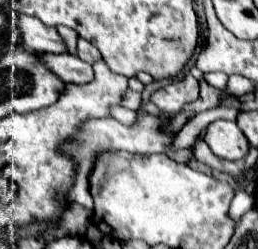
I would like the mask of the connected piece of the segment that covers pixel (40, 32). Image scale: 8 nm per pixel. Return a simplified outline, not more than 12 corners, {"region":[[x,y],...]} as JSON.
{"region":[[21,17],[27,49],[67,53],[55,27],[35,17]]}

